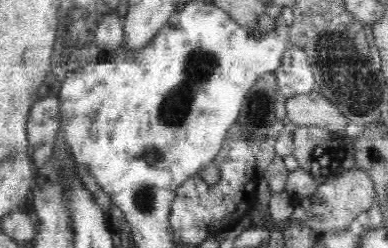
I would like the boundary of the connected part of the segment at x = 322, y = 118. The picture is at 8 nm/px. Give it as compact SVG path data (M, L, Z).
M316 92L286 98L287 117L297 127L310 125L331 131L344 132L347 120L335 103Z

